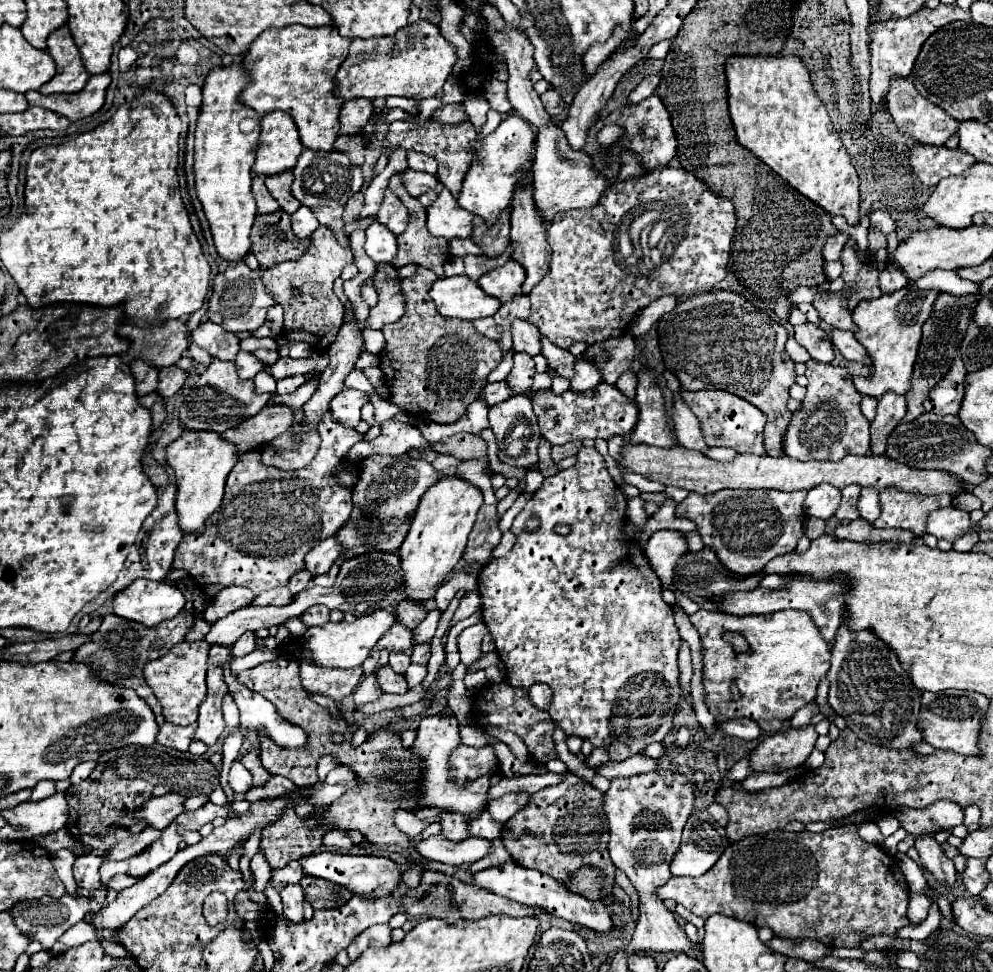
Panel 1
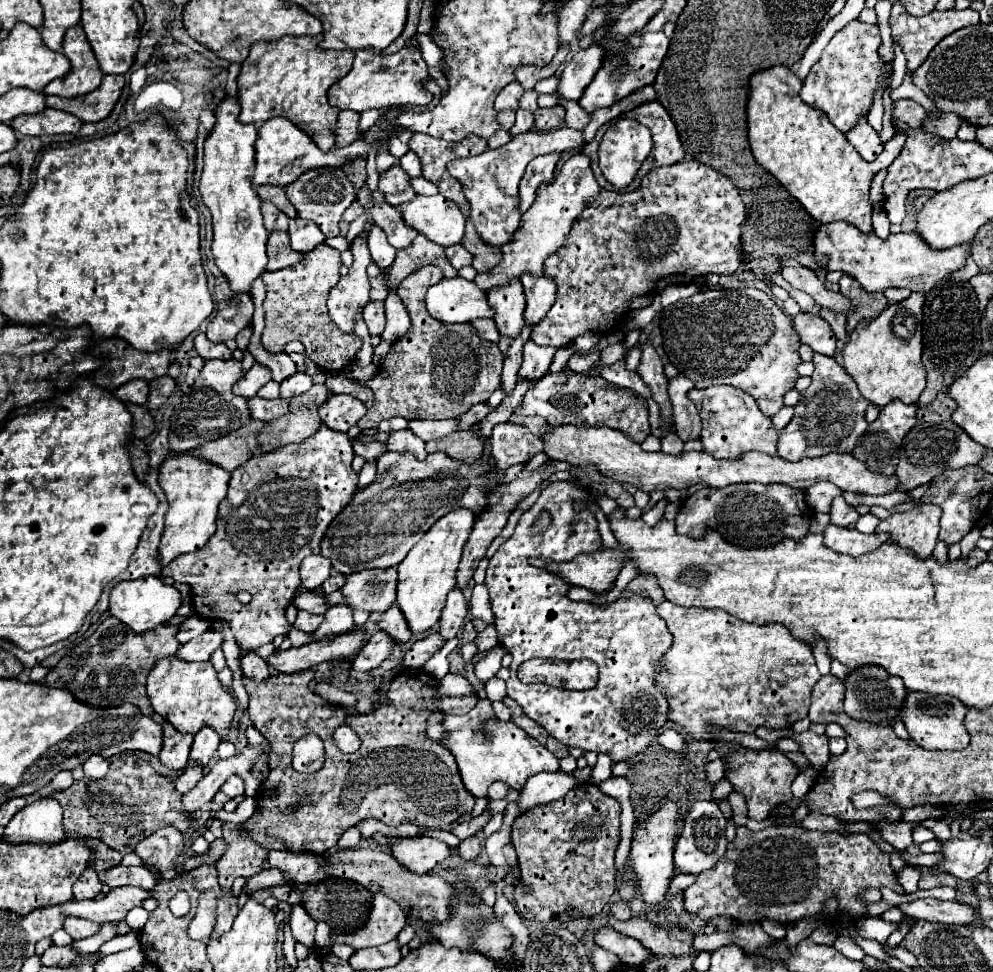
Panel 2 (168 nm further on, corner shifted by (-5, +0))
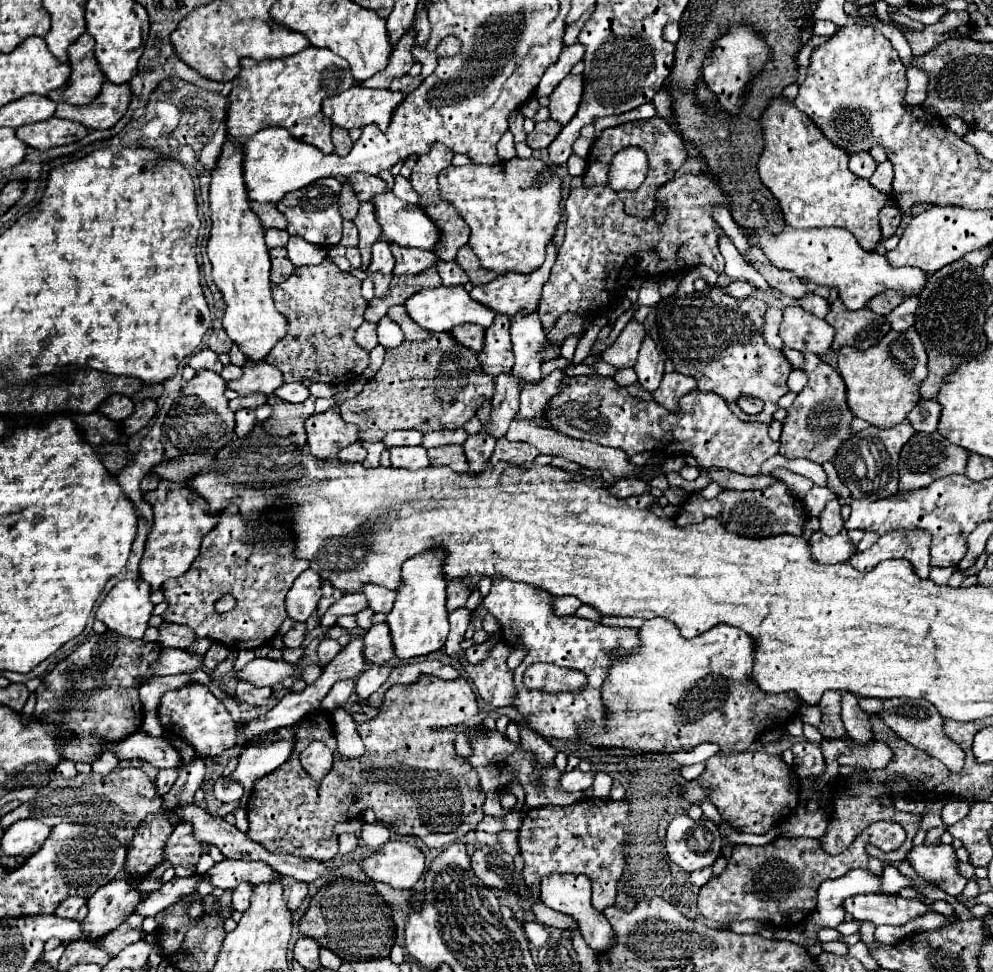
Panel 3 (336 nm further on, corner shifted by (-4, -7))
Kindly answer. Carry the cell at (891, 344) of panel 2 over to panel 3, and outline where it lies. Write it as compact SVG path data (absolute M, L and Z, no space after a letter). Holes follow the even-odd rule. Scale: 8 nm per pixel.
M915 326L905 332L889 330L875 346L867 350L841 348L837 364L847 386L849 408L857 418L867 420L873 426L891 428L901 424L921 400L919 388L927 378L927 354Z

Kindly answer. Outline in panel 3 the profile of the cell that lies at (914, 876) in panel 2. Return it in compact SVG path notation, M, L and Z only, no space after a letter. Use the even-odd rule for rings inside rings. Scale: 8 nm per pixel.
M951 844L915 846L907 860L923 880L937 882L937 886L951 896L963 892L965 884L969 882L969 878L961 876L959 872L959 860Z

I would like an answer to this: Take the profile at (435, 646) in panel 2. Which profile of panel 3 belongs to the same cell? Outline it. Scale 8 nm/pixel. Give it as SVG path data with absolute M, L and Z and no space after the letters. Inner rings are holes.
M381 664L381 666L371 666L369 670L365 670L359 678L357 678L357 686L355 692L361 700L369 698L385 680L387 676L393 672L393 664Z

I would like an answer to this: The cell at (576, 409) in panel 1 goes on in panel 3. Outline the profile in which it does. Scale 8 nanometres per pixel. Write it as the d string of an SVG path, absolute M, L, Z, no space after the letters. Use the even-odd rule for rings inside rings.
M569 376L561 382L559 394L549 398L543 420L567 436L621 448L629 456L657 448L667 450L667 454L691 454L699 460L703 470L717 466L747 476L759 474L761 464L779 452L779 442L773 442L767 436L769 424L739 420L717 394L693 390L685 394L679 404L681 414L675 416L663 406L659 408L653 400L645 402L629 396L629 392L611 378ZM629 436L631 448L627 448Z

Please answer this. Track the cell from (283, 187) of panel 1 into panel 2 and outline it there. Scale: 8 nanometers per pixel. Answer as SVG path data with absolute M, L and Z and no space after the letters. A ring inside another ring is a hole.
M256 187L256 195L262 199L262 201L270 201L274 203L280 211L284 211L288 217L296 217L296 209L292 207L292 203L288 203L286 195L284 195L284 187Z

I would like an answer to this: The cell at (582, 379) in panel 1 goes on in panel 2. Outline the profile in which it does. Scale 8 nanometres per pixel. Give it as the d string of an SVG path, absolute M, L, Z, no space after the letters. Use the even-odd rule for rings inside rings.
M618 341L618 343L602 349L600 361L602 361L602 365L612 365L612 363L624 359L624 355L626 355L626 345L624 345L624 341Z

